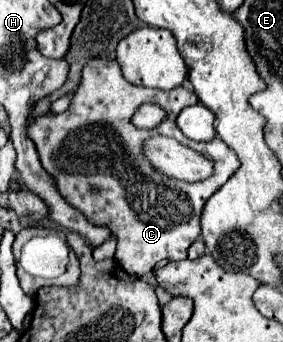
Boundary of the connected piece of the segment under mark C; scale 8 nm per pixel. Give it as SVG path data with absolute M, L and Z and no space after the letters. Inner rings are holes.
M94 58L94 60L88 60L88 64L84 66L82 82L80 82L78 90L74 92L70 108L64 114L56 114L56 116L52 116L52 114L34 116L34 120L28 128L28 136L34 140L34 144L38 148L40 162L46 168L46 172L56 178L56 186L58 186L60 194L74 208L84 212L84 216L88 220L92 220L94 224L108 224L112 228L112 232L116 232L116 236L120 238L118 250L116 250L116 262L120 264L120 268L124 268L132 276L138 276L138 278L146 276L162 260L168 260L168 262L184 260L188 246L200 236L200 212L202 212L206 200L222 184L226 184L226 180L240 168L238 156L218 138L212 142L196 142L196 140L190 140L188 136L184 136L182 130L176 126L176 116L180 114L180 110L186 106L194 106L194 104L198 104L198 96L188 88L180 86L174 90L152 90L152 88L132 86L124 80L124 76L120 72L120 64L116 60ZM144 102L154 102L168 112L166 122L162 122L158 126L158 130L156 128L138 130L130 122L132 114ZM152 136L176 138L184 146L206 156L214 164L214 174L202 182L182 182L182 180L172 180L160 172L154 172L154 168L148 164L148 160L142 154L144 140L148 140Z

